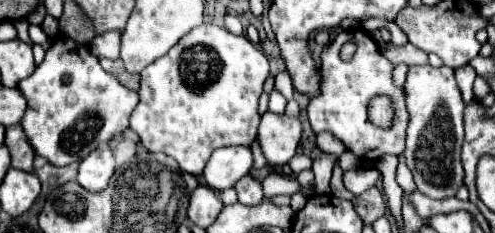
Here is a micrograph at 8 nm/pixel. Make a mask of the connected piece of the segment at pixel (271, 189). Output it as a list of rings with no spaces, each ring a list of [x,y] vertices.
[[[269,175],[269,177],[265,177],[265,179],[261,181],[261,185],[263,185],[263,195],[265,195],[267,199],[271,199],[271,197],[275,197],[275,195],[283,195],[283,193],[293,195],[293,193],[299,191],[299,183],[297,183],[297,181],[291,181],[291,179],[287,179],[287,177],[279,177],[279,175]]]

